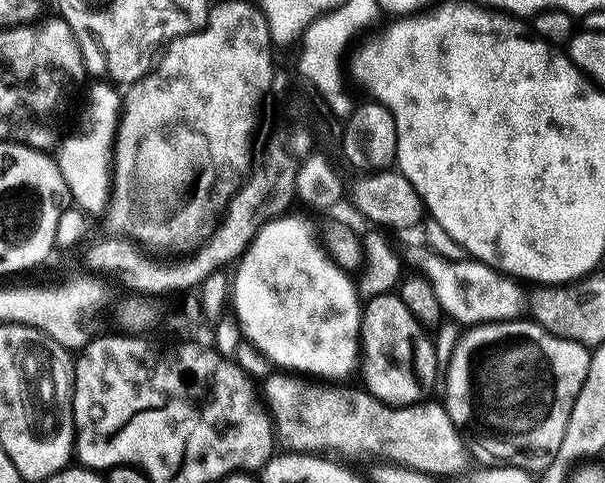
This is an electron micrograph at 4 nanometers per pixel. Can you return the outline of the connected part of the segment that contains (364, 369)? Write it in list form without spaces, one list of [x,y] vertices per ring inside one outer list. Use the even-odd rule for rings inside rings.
[[[392,291],[363,302],[358,332],[358,371],[363,388],[386,405],[414,405],[421,400],[420,381],[412,366],[412,340],[418,326],[406,303]]]

